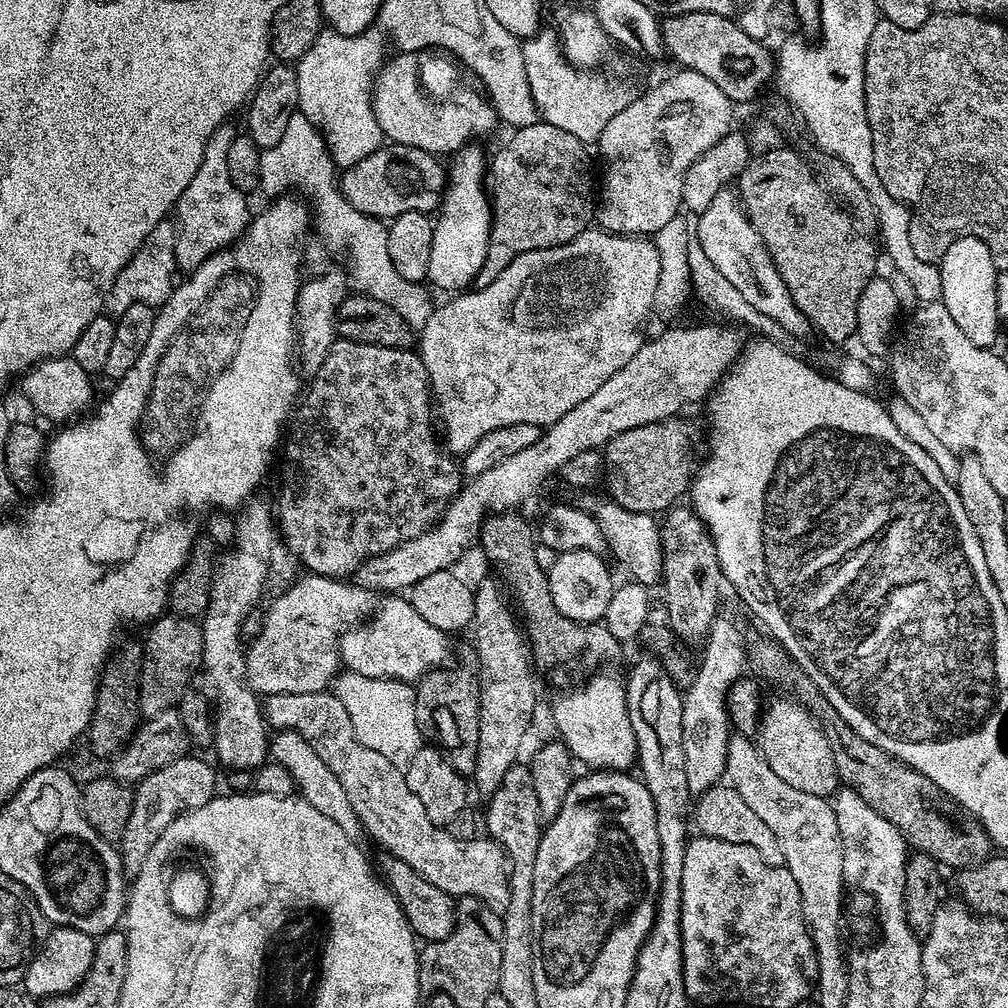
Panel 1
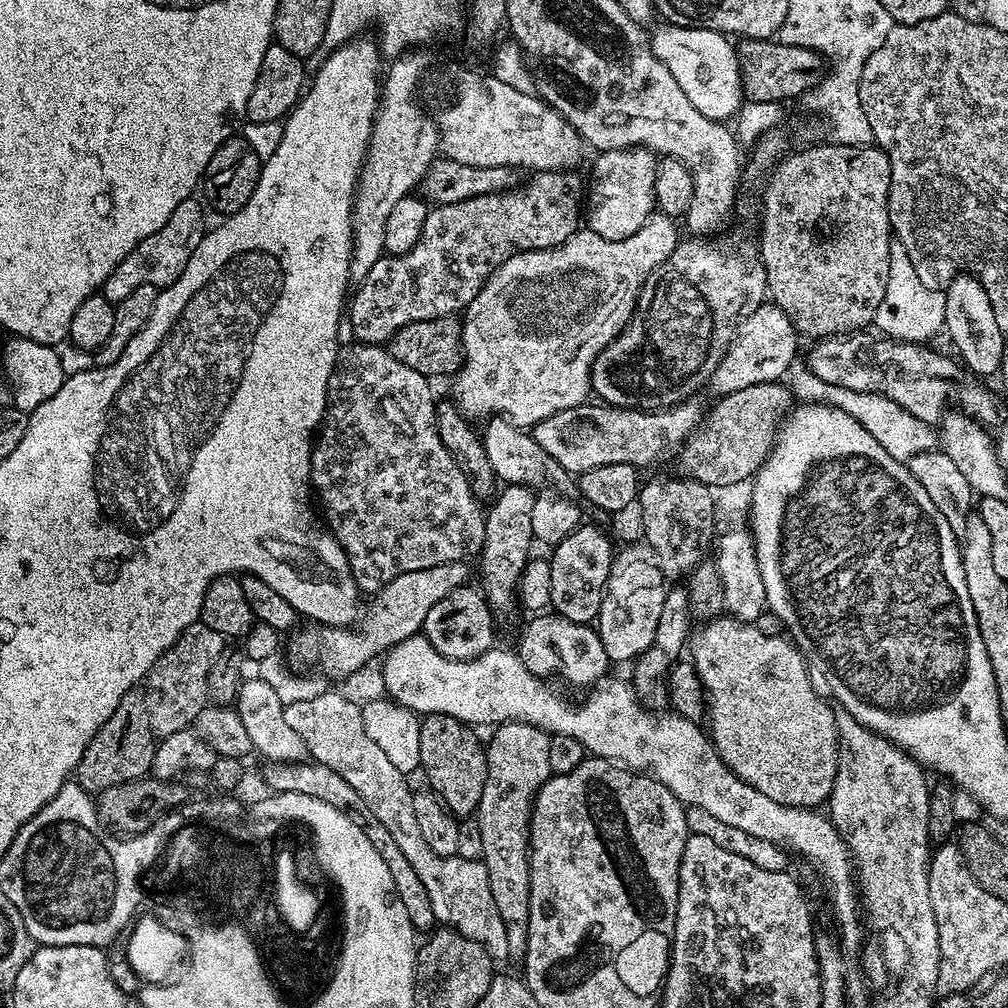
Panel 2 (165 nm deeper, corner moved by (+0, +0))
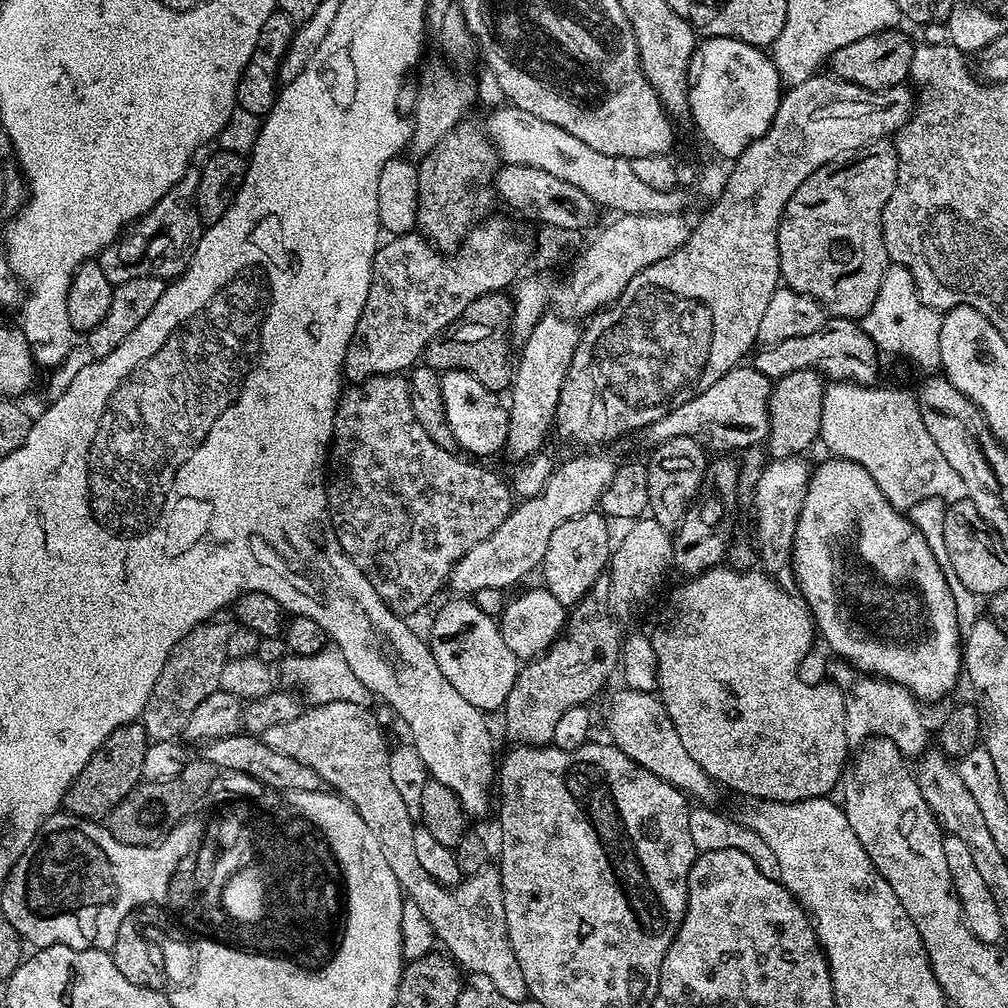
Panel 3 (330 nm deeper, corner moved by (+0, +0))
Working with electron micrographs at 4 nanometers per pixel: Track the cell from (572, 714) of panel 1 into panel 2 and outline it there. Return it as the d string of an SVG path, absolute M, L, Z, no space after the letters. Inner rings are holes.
M536 614L524 628L520 636L518 655L534 675L541 678L561 676L568 684L576 688L587 689L609 675L610 661L603 649L595 627L578 622L570 622L559 614Z

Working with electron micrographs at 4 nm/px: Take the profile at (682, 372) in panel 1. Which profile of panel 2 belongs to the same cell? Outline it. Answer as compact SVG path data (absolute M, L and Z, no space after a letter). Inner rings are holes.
M765 302L746 318L746 322L742 322L742 326L738 326L722 362L718 362L714 370L710 388L721 397L746 386L758 386L758 382L783 381L796 364L796 340L798 333L790 318L777 304Z

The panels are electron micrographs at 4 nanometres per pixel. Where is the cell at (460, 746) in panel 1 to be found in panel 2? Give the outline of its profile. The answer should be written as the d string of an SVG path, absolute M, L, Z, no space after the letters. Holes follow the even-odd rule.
M433 712L420 720L420 768L428 775L427 787L436 793L440 803L457 818L473 815L482 798L482 786L486 786L488 753L482 740L475 736L473 729L458 718Z

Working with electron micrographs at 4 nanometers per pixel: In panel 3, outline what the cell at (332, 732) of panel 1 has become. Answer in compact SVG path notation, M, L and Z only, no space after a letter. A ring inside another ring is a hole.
M330 702L316 704L310 708L312 709L309 712L308 709L301 711L300 716L290 722L270 726L270 730L262 734L264 744L278 754L298 758L302 766L310 766L310 770L314 770L314 774L318 774L331 791L349 800L358 810L358 814L362 814L366 826L370 826L370 830L374 830L374 834L380 839L386 854L386 863L390 865L390 870L394 870L394 878L398 878L405 897L422 910L430 926L433 927L435 939L440 944L444 943L443 951L455 960L461 969L469 973L486 974L486 978L494 982L494 990L498 990L498 994L503 994L506 998L525 999L528 996L528 987L526 978L522 978L522 966L518 966L518 958L510 946L506 930L504 887L500 881L499 871L489 866L470 877L461 879L459 884L452 887L439 884L434 878L430 878L430 874L422 870L422 865L418 863L418 857L414 854L414 817L408 812L406 803L403 802L393 779L390 778L388 765L390 744L384 741L384 736L380 733L383 732L382 726L377 722L375 715L367 707L352 702Z

